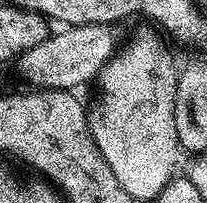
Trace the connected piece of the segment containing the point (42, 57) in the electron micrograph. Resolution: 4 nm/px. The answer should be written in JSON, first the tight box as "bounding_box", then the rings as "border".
{"bounding_box":[18,25,118,91],"border":[[[69,25],[61,30],[61,33],[53,32],[42,43],[38,43],[38,47],[30,47],[30,51],[20,54],[18,66],[24,71],[25,77],[36,84],[33,86],[76,91],[79,90],[79,85],[84,85],[87,81],[95,82],[105,63],[118,53],[115,28],[112,25]]]}

